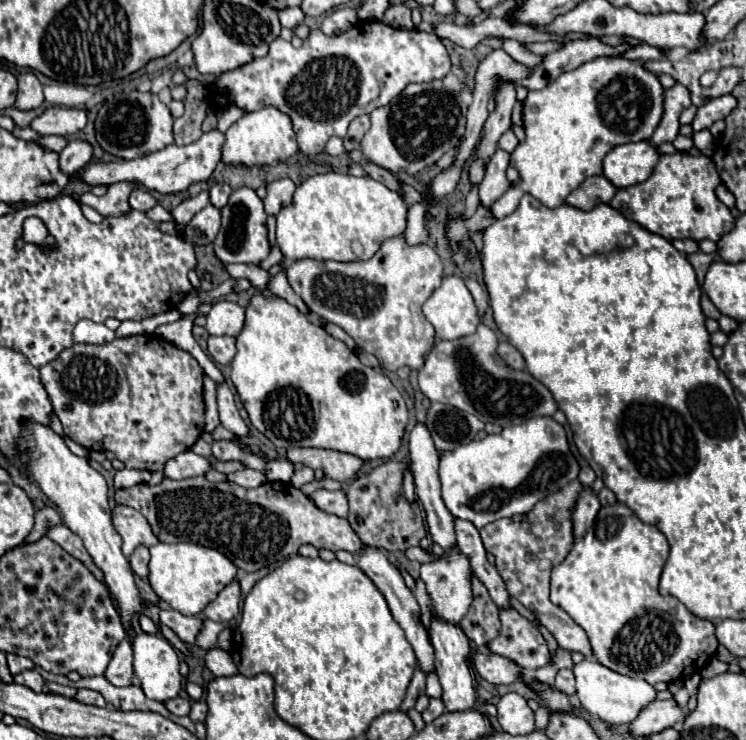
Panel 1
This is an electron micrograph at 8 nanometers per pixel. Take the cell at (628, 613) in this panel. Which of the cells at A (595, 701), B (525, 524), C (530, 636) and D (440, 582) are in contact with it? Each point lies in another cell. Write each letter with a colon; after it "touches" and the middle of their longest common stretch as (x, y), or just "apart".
A: touches (622, 673)
B: touches (575, 623)
C: apart
D: apart

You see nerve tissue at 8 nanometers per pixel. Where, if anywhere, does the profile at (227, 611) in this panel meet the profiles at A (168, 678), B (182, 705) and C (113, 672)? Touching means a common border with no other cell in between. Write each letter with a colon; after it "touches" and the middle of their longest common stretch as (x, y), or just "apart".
A: apart
B: apart
C: apart

